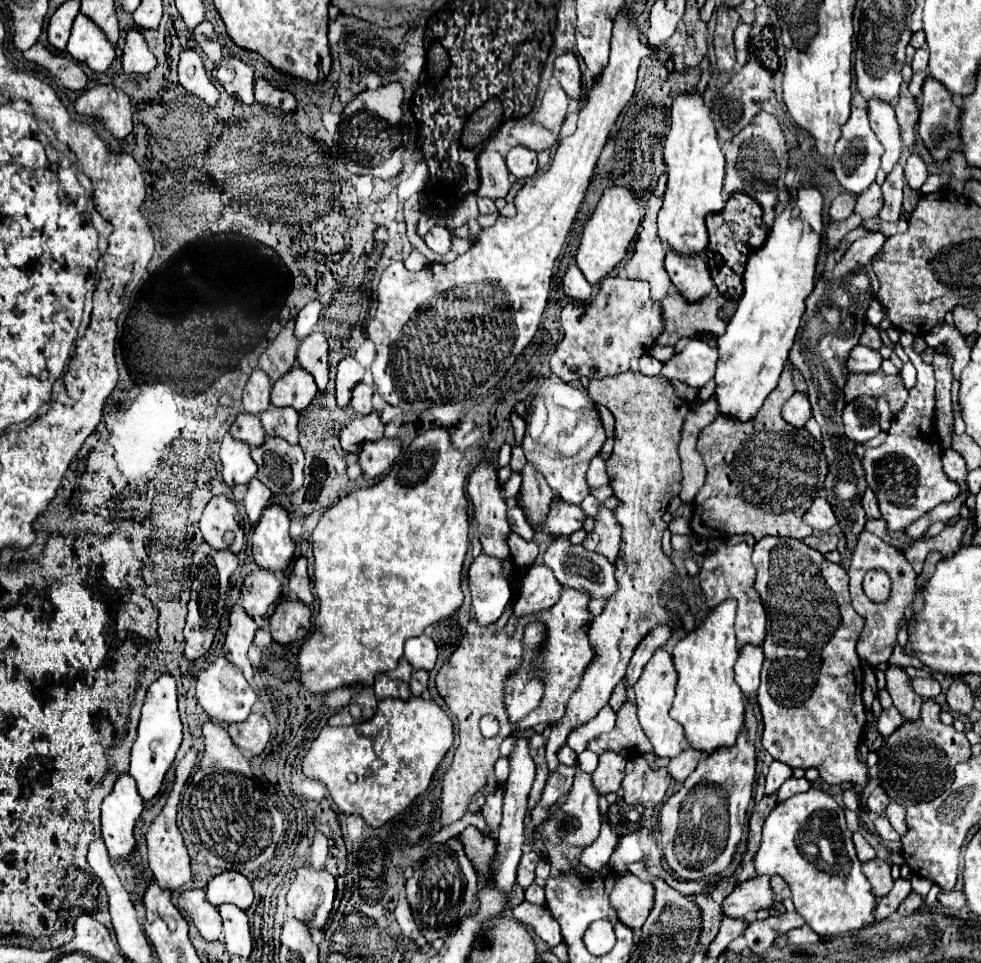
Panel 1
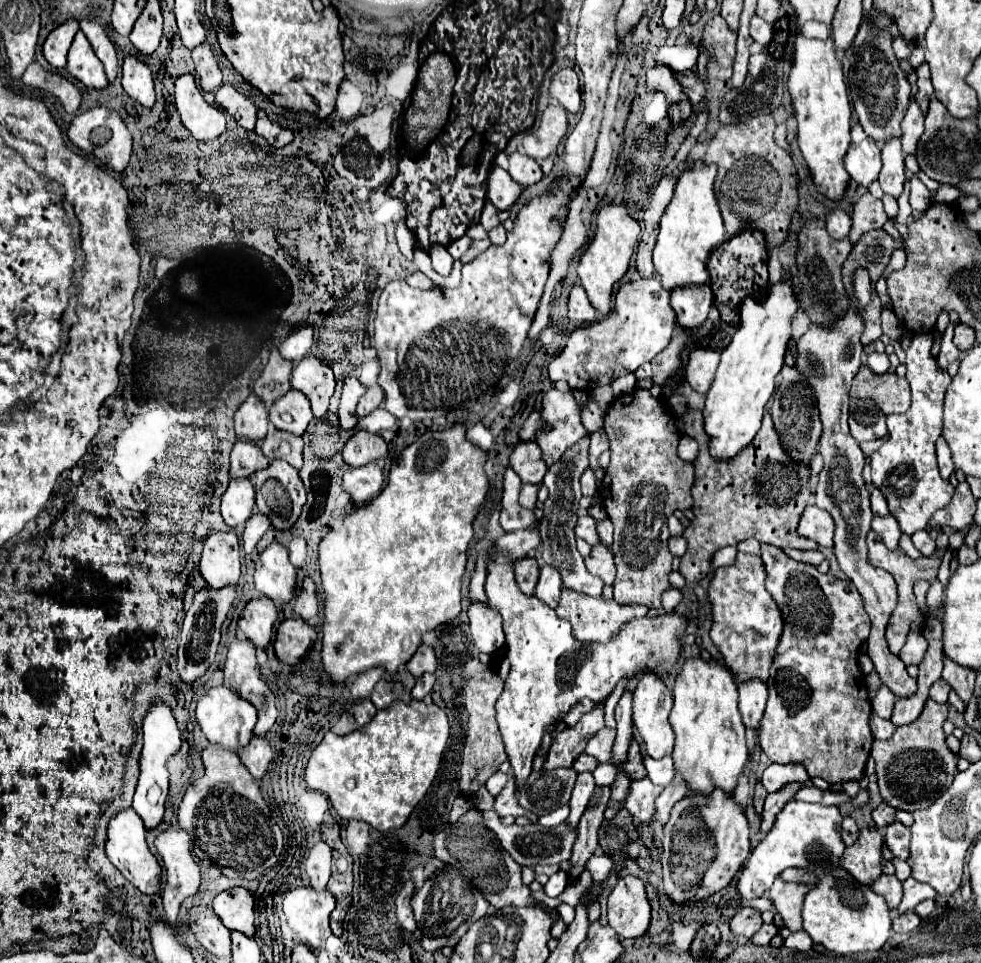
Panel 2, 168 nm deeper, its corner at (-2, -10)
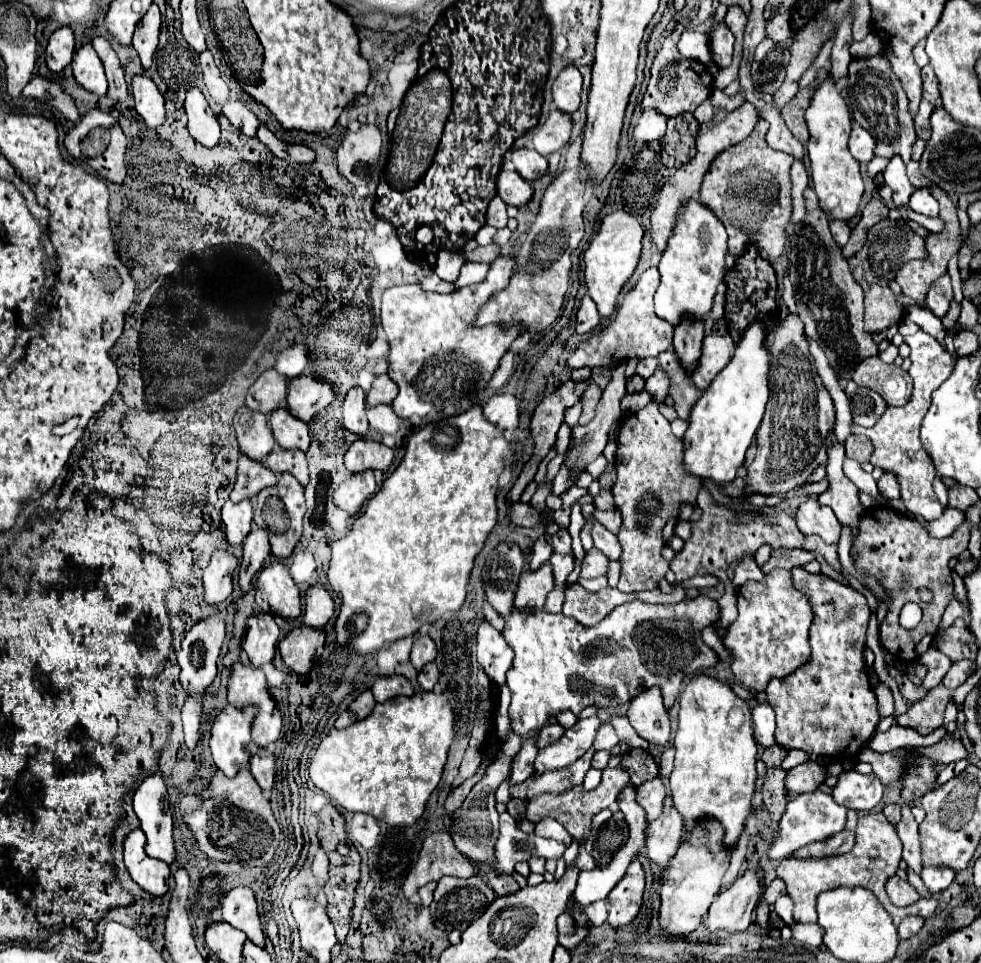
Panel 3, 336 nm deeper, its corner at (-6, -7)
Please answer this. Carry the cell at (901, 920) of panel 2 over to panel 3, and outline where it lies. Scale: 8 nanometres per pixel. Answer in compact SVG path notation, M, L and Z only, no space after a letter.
M904 917L898 925L898 933L902 939L910 939L912 935L916 935L924 925L922 917Z

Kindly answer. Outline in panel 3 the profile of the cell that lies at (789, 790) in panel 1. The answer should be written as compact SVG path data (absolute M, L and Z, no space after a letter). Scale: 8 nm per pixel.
M842 771L838 777L838 785L832 791L832 797L836 803L848 809L872 811L880 803L882 793L884 787L874 773L862 775L856 771L848 771L846 777L846 771Z

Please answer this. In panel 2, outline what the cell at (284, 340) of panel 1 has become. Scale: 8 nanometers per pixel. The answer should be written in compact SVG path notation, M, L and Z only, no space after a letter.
M278 348L270 352L270 360L266 368L262 370L260 378L254 384L254 392L262 398L266 406L270 406L274 400L278 400L282 394L286 394L290 386L290 372L292 372L292 362L282 358Z

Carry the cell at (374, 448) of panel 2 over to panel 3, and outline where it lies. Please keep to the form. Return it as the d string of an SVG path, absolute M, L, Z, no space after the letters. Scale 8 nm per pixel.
M358 439L350 445L350 449L344 455L344 465L350 473L362 473L362 471L386 471L392 465L394 451L388 449L382 443Z

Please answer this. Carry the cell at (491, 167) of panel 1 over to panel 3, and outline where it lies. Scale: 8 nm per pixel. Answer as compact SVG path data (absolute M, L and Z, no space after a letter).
M502 169L498 179L496 179L496 187L498 187L498 195L502 197L502 201L506 205L514 205L514 207L522 207L532 199L532 185L522 179L516 171L506 171Z

